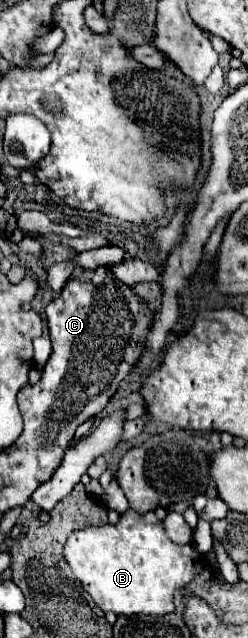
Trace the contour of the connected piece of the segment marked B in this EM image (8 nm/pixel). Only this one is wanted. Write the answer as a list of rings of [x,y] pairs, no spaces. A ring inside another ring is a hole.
[[[130,509],[116,525],[74,531],[64,545],[64,557],[94,603],[104,613],[114,611],[116,615],[174,611],[174,591],[188,585],[202,567],[202,557],[190,545],[176,545],[166,537],[164,525],[154,513],[138,515]]]

